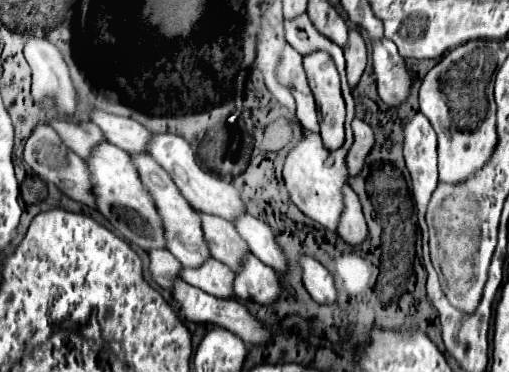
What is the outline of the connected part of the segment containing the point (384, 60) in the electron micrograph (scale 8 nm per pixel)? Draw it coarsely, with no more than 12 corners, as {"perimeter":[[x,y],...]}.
{"perimeter":[[393,41],[373,45],[381,101],[401,107],[411,77]]}

